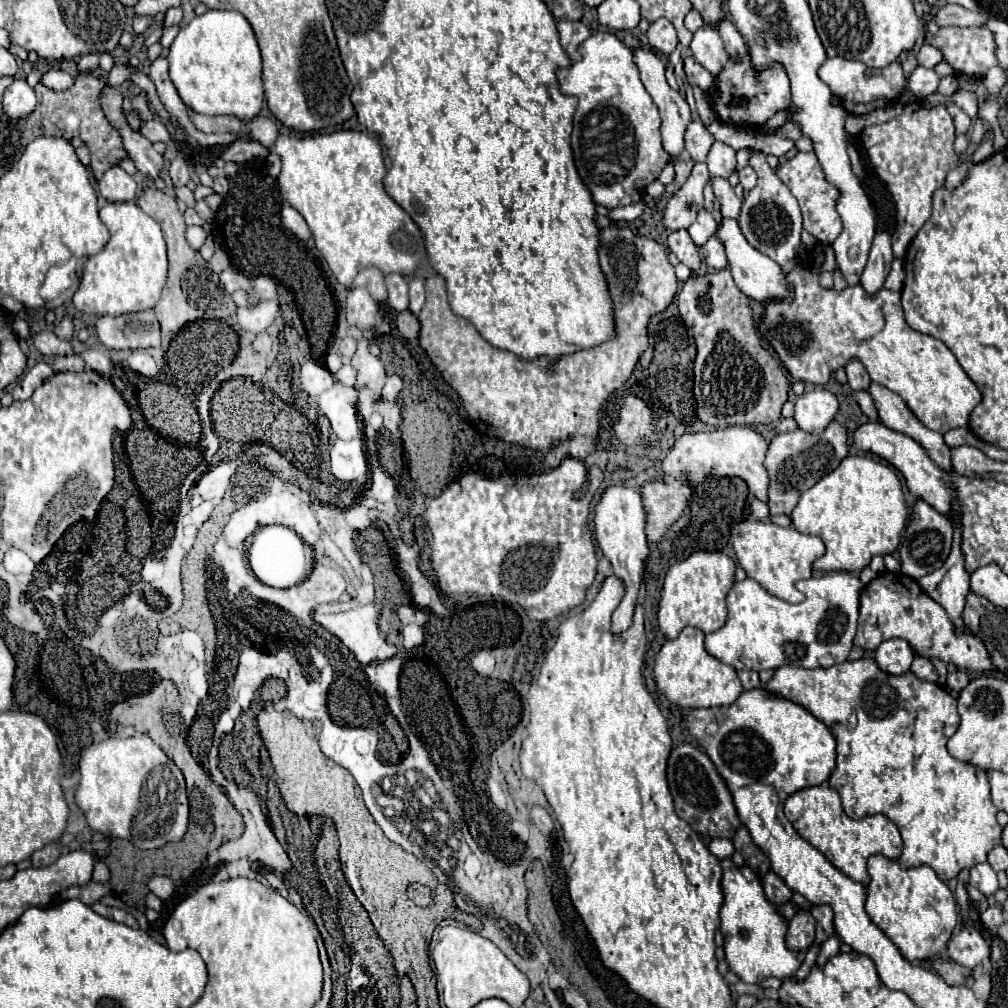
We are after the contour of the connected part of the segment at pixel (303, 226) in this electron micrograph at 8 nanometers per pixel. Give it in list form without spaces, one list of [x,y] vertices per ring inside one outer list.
[[[283,206],[283,210],[281,210],[281,222],[283,222],[283,226],[287,228],[287,230],[291,230],[299,240],[309,240],[311,238],[311,230],[309,230],[309,226],[307,226],[307,222],[305,222],[305,218],[295,210],[295,208],[291,208],[291,206]]]

